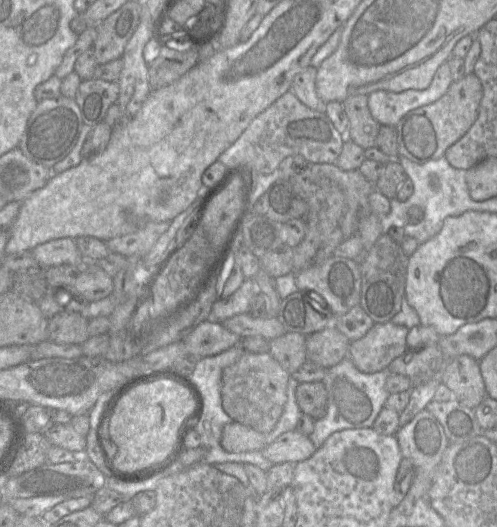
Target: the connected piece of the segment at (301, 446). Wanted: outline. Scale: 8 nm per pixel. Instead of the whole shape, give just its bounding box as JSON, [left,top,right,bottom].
[262,430,317,464]

